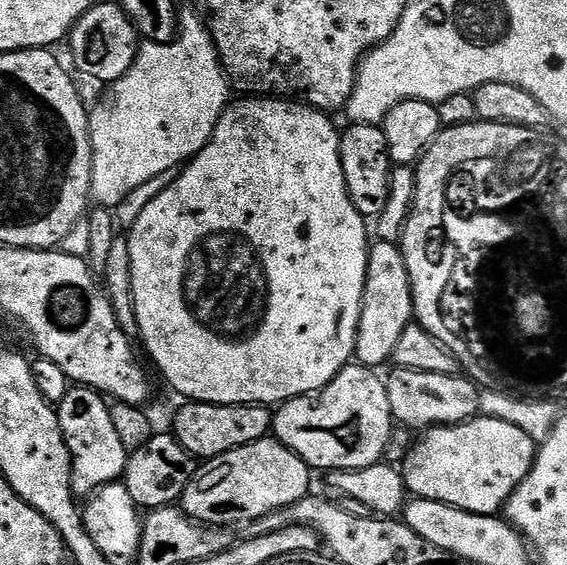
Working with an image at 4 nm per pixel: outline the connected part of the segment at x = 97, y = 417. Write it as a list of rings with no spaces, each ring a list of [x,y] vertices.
[[[73,387],[61,404],[56,406],[56,410],[72,457],[74,490],[78,494],[88,494],[100,489],[102,485],[112,485],[124,478],[127,451],[119,434],[115,432],[115,423],[111,423],[110,406],[106,398],[96,389]]]

